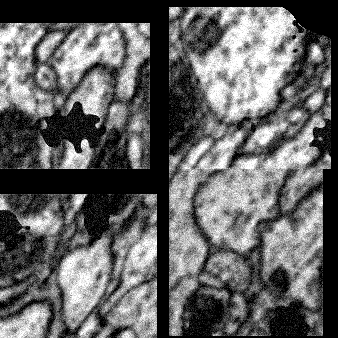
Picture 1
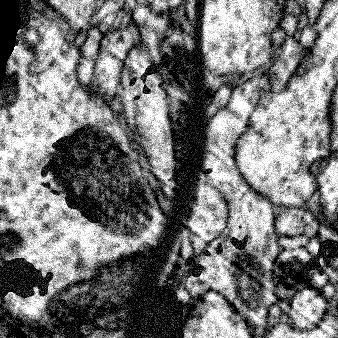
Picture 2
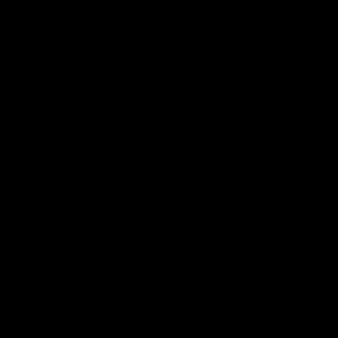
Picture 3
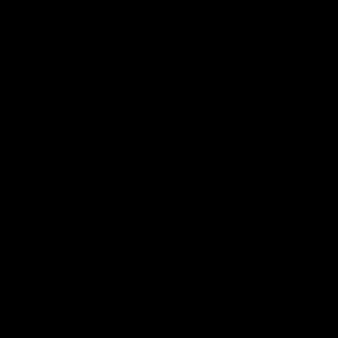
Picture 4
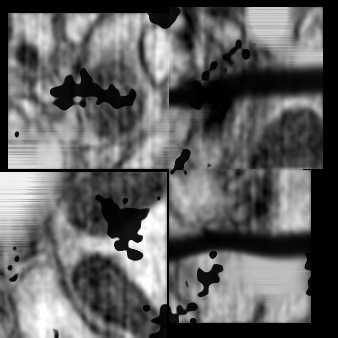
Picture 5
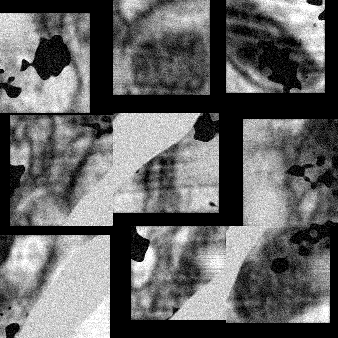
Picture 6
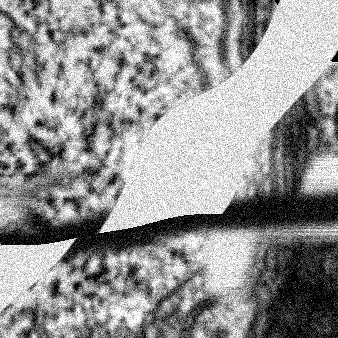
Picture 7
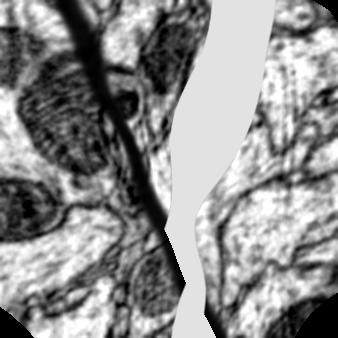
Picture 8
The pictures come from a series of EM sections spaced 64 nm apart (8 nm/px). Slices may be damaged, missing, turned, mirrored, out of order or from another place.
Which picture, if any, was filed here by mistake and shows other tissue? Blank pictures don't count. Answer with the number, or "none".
7

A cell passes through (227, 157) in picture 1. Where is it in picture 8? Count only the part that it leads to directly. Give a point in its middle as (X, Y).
(162, 280)

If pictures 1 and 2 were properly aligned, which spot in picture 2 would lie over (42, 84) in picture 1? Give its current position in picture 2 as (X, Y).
(91, 105)

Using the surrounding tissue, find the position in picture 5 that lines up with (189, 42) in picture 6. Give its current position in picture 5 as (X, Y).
(119, 55)

